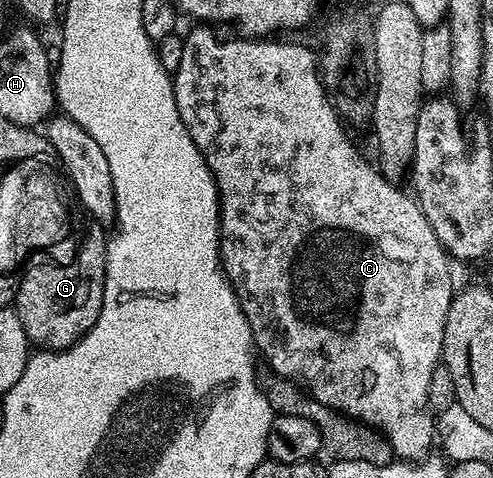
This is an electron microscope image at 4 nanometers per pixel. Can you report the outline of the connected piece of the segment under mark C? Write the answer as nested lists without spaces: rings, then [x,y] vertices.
[[[193,26],[193,27],[197,27],[197,28],[193,28],[193,29],[191,29],[191,30],[190,30],[190,32],[189,32],[189,33],[187,33],[187,34],[186,34],[186,33],[184,33],[184,36],[183,36],[183,39],[184,39],[184,42],[185,42],[185,45],[184,45],[184,46],[183,46],[183,62],[179,62],[179,70],[178,70],[178,71],[177,71],[177,72],[174,72],[174,73],[172,73],[172,78],[173,78],[173,93],[174,93],[174,94],[175,94],[175,106],[176,106],[176,107],[177,107],[177,109],[178,109],[178,110],[179,110],[179,118],[183,118],[183,126],[187,126],[187,134],[191,134],[191,138],[192,138],[192,139],[193,139],[193,141],[194,141],[194,142],[195,142],[195,146],[199,146],[199,150],[200,150],[200,151],[201,151],[201,153],[202,153],[202,154],[203,154],[203,158],[204,158],[204,159],[205,159],[205,161],[206,161],[206,162],[207,162],[207,166],[208,166],[208,167],[209,167],[209,169],[210,169],[210,170],[211,170],[211,174],[212,174],[212,175],[213,175],[213,177],[214,177],[214,178],[215,178],[215,180],[216,180],[216,182],[217,182],[217,194],[218,194],[218,197],[219,197],[219,215],[220,215],[220,217],[221,217],[221,230],[220,230],[220,233],[221,233],[221,246],[220,246],[220,249],[219,249],[219,251],[220,251],[220,253],[221,253],[221,266],[222,266],[222,268],[224,268],[224,270],[225,270],[225,275],[226,275],[226,276],[228,276],[228,277],[229,277],[229,280],[230,280],[230,282],[231,282],[231,283],[232,283],[232,284],[233,284],[233,288],[234,288],[234,289],[235,289],[235,290],[236,290],[236,291],[237,291],[237,297],[239,297],[239,299],[240,299],[240,300],[241,300],[241,308],[242,308],[242,309],[243,309],[243,311],[244,311],[244,312],[245,312],[245,317],[246,317],[246,318],[247,318],[247,322],[248,322],[248,323],[249,323],[249,325],[250,325],[250,326],[251,326],[251,330],[252,330],[252,331],[253,331],[253,343],[254,343],[254,345],[255,345],[255,348],[256,348],[256,351],[257,351],[257,352],[258,352],[258,353],[260,353],[260,355],[261,355],[261,352],[262,352],[262,354],[263,354],[263,355],[265,355],[265,360],[266,360],[266,362],[267,362],[267,363],[269,363],[269,364],[270,364],[270,366],[271,366],[271,367],[273,367],[273,368],[274,368],[274,370],[275,370],[275,371],[277,371],[277,373],[276,373],[276,375],[277,375],[277,376],[278,376],[278,377],[281,377],[281,378],[284,378],[284,379],[287,379],[287,380],[291,380],[291,381],[293,381],[293,383],[294,383],[294,384],[299,384],[299,385],[301,385],[301,387],[302,387],[302,388],[304,388],[304,389],[305,389],[305,391],[306,391],[306,392],[308,392],[308,393],[309,393],[309,395],[311,395],[311,396],[313,396],[313,397],[315,397],[315,399],[316,399],[316,400],[317,400],[317,401],[318,401],[318,402],[319,402],[319,403],[321,403],[321,404],[325,404],[325,405],[327,405],[327,407],[328,407],[328,408],[334,408],[334,410],[336,410],[336,412],[339,412],[339,413],[341,413],[341,415],[342,415],[342,416],[349,416],[349,417],[351,417],[351,419],[352,419],[352,420],[360,420],[360,421],[361,421],[361,423],[363,423],[363,424],[367,424],[367,425],[369,425],[369,427],[370,427],[370,428],[375,428],[375,429],[377,429],[377,431],[378,431],[378,432],[380,432],[380,433],[381,433],[381,435],[382,435],[382,436],[384,436],[384,437],[385,437],[385,439],[386,439],[386,440],[388,440],[388,441],[389,441],[389,446],[390,446],[390,448],[392,448],[392,449],[393,449],[393,454],[394,454],[394,457],[397,457],[397,458],[400,458],[400,459],[401,459],[401,460],[402,460],[402,461],[405,461],[405,462],[420,462],[420,461],[422,461],[422,460],[424,460],[424,459],[426,459],[426,457],[428,457],[428,456],[429,456],[429,455],[430,455],[430,453],[432,453],[432,452],[429,452],[429,451],[431,451],[431,450],[432,450],[432,448],[433,448],[433,444],[434,444],[434,448],[435,448],[435,420],[434,420],[434,417],[433,417],[433,416],[432,416],[432,415],[430,415],[430,412],[431,412],[431,409],[430,409],[430,406],[429,406],[429,404],[428,404],[428,386],[429,386],[429,385],[430,385],[430,381],[431,381],[431,374],[432,374],[432,371],[433,371],[433,370],[435,370],[435,368],[436,368],[436,367],[437,367],[437,366],[438,366],[438,365],[440,365],[440,364],[441,364],[441,363],[442,363],[442,359],[441,359],[441,347],[442,347],[442,346],[443,346],[443,326],[444,326],[444,325],[445,325],[445,323],[446,323],[446,322],[447,322],[447,310],[448,310],[448,309],[449,309],[449,307],[450,307],[450,306],[451,306],[451,302],[452,302],[452,301],[453,301],[453,297],[454,297],[454,295],[455,295],[455,287],[454,287],[454,288],[453,288],[453,276],[452,276],[452,274],[451,274],[451,273],[449,273],[449,264],[450,264],[450,265],[451,265],[451,260],[450,260],[450,257],[449,257],[449,256],[448,256],[448,255],[447,255],[447,253],[446,253],[446,250],[445,250],[445,247],[443,247],[443,246],[442,246],[442,244],[441,244],[441,243],[440,243],[440,242],[439,242],[439,238],[438,238],[438,237],[437,237],[437,235],[436,235],[436,234],[435,234],[435,230],[431,230],[431,222],[427,222],[427,218],[426,218],[426,217],[425,217],[425,215],[424,215],[424,214],[423,214],[423,210],[422,210],[422,209],[421,209],[421,207],[420,207],[420,206],[418,206],[418,205],[417,205],[417,201],[416,201],[416,199],[414,199],[414,197],[413,197],[413,196],[412,196],[412,195],[410,195],[410,193],[409,193],[409,192],[408,192],[408,191],[405,191],[405,192],[406,192],[406,193],[405,193],[405,192],[400,192],[400,191],[401,191],[401,190],[402,190],[402,189],[401,189],[401,188],[400,188],[400,187],[398,187],[398,185],[396,185],[396,184],[392,184],[392,183],[391,183],[391,181],[390,181],[390,180],[388,180],[388,179],[387,179],[387,178],[386,178],[386,177],[385,177],[385,176],[384,176],[384,175],[383,175],[383,173],[381,173],[381,172],[380,172],[380,170],[378,170],[378,169],[377,169],[377,168],[376,168],[376,167],[374,167],[374,165],[373,165],[373,164],[372,164],[372,163],[370,163],[370,164],[371,164],[371,165],[369,165],[369,164],[368,164],[368,162],[367,162],[367,161],[365,161],[365,160],[364,160],[364,158],[363,158],[363,157],[361,157],[361,156],[360,156],[360,154],[359,154],[359,153],[357,153],[357,148],[356,148],[356,146],[355,146],[355,145],[353,145],[353,144],[352,144],[352,142],[351,142],[351,141],[349,141],[349,136],[348,136],[348,134],[347,134],[347,133],[345,133],[345,128],[346,128],[346,125],[345,125],[345,124],[344,124],[344,123],[343,123],[343,120],[342,120],[342,117],[341,117],[341,116],[340,116],[340,115],[338,115],[338,113],[337,113],[337,112],[336,112],[336,111],[335,111],[335,109],[334,109],[334,106],[333,106],[333,101],[332,101],[332,99],[331,99],[331,97],[330,97],[330,95],[329,95],[329,93],[328,93],[328,91],[327,91],[327,89],[326,89],[326,87],[325,87],[325,83],[324,83],[324,82],[322,82],[322,81],[321,81],[321,74],[320,74],[320,71],[319,71],[319,56],[318,56],[318,53],[317,53],[317,52],[316,52],[316,51],[314,51],[314,49],[313,49],[313,52],[312,52],[312,50],[311,50],[311,49],[309,49],[309,48],[308,48],[308,46],[307,46],[307,45],[305,45],[305,44],[288,44],[288,42],[287,42],[287,41],[285,41],[285,40],[277,40],[277,39],[281,39],[281,38],[240,38],[240,39],[241,39],[241,40],[220,40],[220,38],[219,38],[219,37],[217,37],[217,36],[216,36],[216,34],[215,34],[215,33],[213,33],[213,32],[212,32],[212,30],[211,30],[211,29],[209,29],[209,28],[212,28],[212,27],[209,27],[209,26]]]

